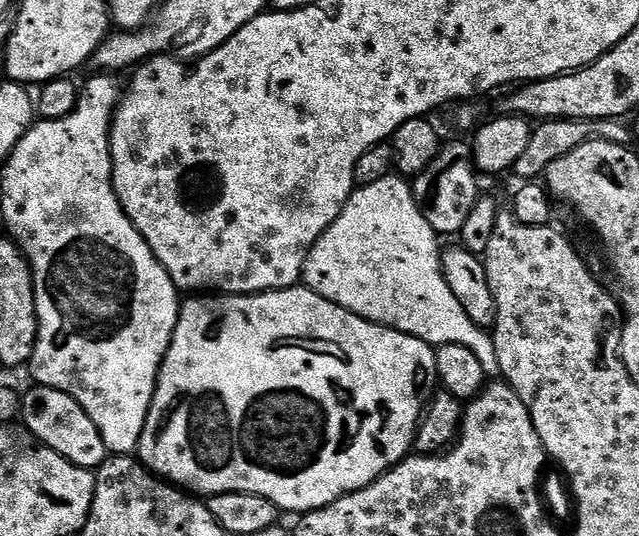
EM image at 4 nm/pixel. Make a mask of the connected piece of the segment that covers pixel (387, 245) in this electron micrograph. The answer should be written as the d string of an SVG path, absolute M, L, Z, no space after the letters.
M391 176L384 180L376 180L376 184L357 187L354 193L351 194L348 204L344 204L338 219L325 230L320 236L320 240L316 240L316 244L310 249L306 267L302 270L301 281L307 290L324 296L324 300L332 300L340 308L344 308L361 318L367 318L370 322L387 326L393 330L399 330L408 336L416 336L435 348L447 346L448 344L460 344L460 348L468 348L468 352L473 352L476 360L480 360L480 364L484 364L486 371L497 371L496 344L494 343L491 331L472 324L472 319L469 318L468 312L464 312L464 308L460 308L460 300L456 300L456 296L452 296L452 288L448 288L446 277L442 275L442 250L440 245L438 246L438 242L440 242L439 235L435 234L433 228L428 224L428 220L424 220L424 216L416 204L411 183L402 176Z

